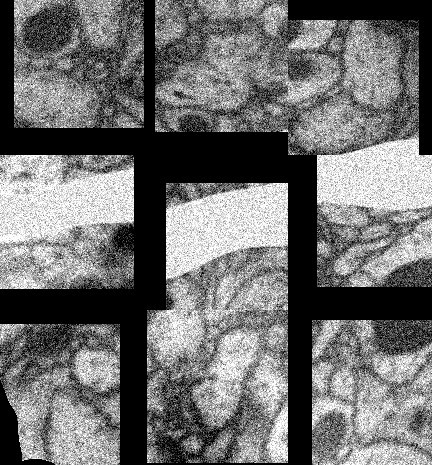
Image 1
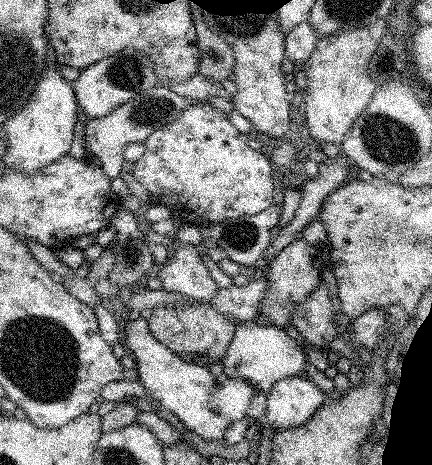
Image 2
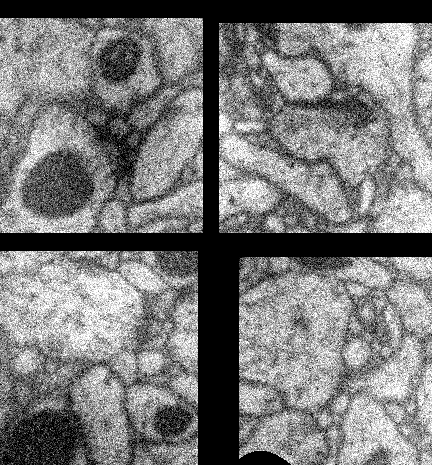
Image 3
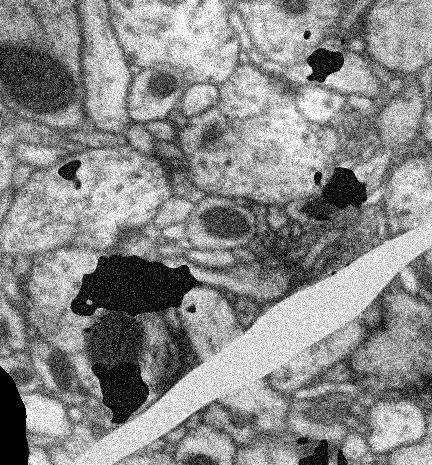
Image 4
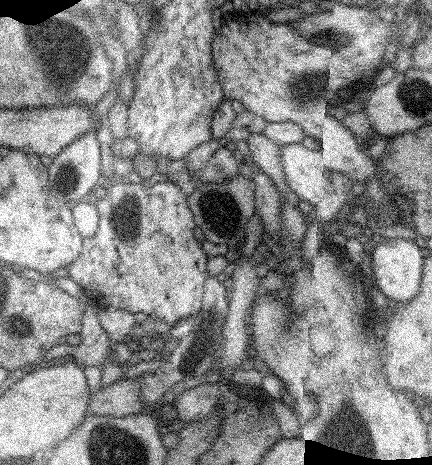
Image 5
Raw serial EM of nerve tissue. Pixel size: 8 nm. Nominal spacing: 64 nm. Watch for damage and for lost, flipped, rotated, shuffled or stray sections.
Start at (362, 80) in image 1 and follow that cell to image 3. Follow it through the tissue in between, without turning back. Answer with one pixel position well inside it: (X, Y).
(96, 397)

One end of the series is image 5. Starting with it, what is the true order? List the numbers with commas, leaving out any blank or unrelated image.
5, 4, 3, 2, 1

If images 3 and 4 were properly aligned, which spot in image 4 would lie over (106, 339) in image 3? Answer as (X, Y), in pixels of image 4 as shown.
(129, 158)

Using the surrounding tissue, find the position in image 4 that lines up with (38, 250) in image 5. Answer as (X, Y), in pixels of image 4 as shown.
(215, 38)

